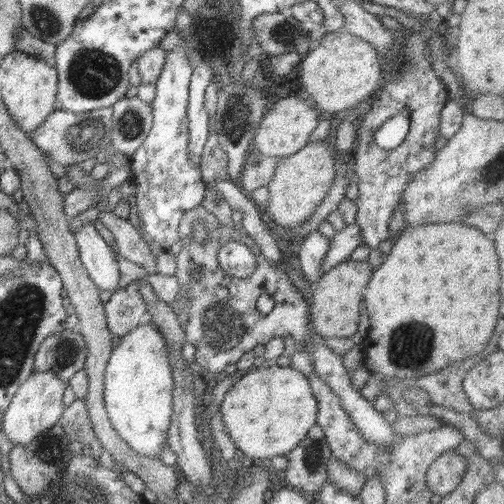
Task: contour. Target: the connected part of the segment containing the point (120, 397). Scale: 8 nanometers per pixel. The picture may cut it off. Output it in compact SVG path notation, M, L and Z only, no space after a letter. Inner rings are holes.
M152 323L139 324L120 337L103 381L105 409L114 430L136 452L158 457L172 416L173 376L166 342Z

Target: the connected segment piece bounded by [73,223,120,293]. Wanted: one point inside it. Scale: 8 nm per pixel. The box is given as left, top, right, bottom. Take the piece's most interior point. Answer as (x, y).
(96, 255)

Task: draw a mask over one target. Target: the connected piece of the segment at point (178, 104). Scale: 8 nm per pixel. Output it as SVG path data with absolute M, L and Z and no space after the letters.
M183 40L172 50L166 51L164 70L156 82L156 95L152 101L153 126L148 138L130 158L130 180L136 184L136 195L132 201L133 211L138 216L146 242L153 240L164 250L179 240L179 225L185 213L200 206L205 197L206 182L203 180L198 164L188 157L188 104L189 83L193 74L188 63L192 51Z

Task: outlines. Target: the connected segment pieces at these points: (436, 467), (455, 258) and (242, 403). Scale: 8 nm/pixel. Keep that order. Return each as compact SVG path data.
M453 451L442 453L427 469L427 487L433 494L450 494L467 471L467 459Z
M430 224L430 226L418 226L418 228L410 228L402 231L400 240L394 242L392 252L387 256L388 260L384 260L384 264L378 270L372 273L367 289L363 293L363 303L366 304L366 310L369 318L369 330L362 342L363 351L366 356L364 368L368 372L378 373L382 378L389 379L393 377L416 378L427 374L432 374L437 370L446 367L448 362L452 360L462 360L470 354L478 354L486 348L492 330L498 322L498 306L500 306L500 268L498 268L498 256L494 250L494 242L488 240L480 230L476 228L468 228L462 224Z
M261 366L238 374L238 381L226 392L218 412L238 448L239 458L262 463L276 455L287 455L307 437L308 431L317 423L318 405L303 372L293 366Z

